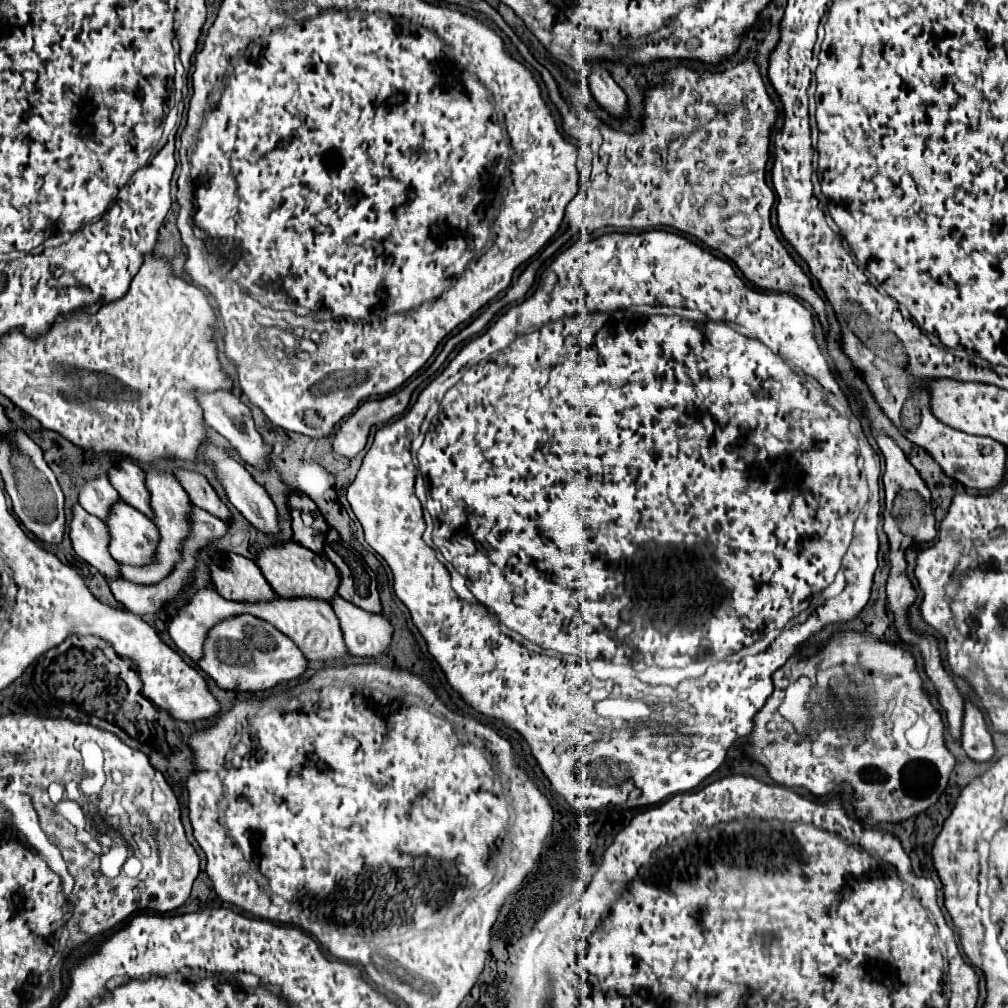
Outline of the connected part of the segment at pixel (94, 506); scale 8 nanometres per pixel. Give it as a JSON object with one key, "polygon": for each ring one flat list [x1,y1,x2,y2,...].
{"polygon":[[97,475,93,479,87,479,79,489,79,503,85,511,91,515,97,515,99,519,107,517,109,507,119,499,119,493,111,487,109,479,105,475]]}

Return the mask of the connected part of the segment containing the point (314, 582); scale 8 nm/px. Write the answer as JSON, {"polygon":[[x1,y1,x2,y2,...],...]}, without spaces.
{"polygon":[[279,541,275,545,261,547,257,551,255,563,261,569,267,583,275,589,275,593,283,597,317,597,329,601,333,595,337,595,339,573,333,567,333,563,327,561,325,555,313,553,297,541]]}

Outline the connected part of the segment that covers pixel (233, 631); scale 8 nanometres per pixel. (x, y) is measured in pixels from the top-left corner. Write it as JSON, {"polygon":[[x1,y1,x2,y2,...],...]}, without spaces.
{"polygon":[[237,615,213,625,203,641,203,657,197,665,215,679,221,689,263,691,277,683,291,681,305,671,305,657,289,637,253,615]]}

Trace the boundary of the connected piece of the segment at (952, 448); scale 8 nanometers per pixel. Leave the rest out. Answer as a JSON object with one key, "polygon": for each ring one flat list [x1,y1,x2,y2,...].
{"polygon":[[899,389,893,391,893,401,881,401,881,407,885,413,893,413,893,423,903,431,903,435,907,439,911,439,911,443,927,449,927,453,955,481,959,481,967,487,973,487,973,489,993,489,1001,483,1007,453,999,441,989,439,989,437,979,437,979,435,967,435,959,429,953,429,953,427,945,425,943,421,935,419,931,409,921,409,921,421,917,421,917,425,913,425,913,429,905,429,905,425,901,425,901,413,897,413,897,409,901,409,901,391]]}

